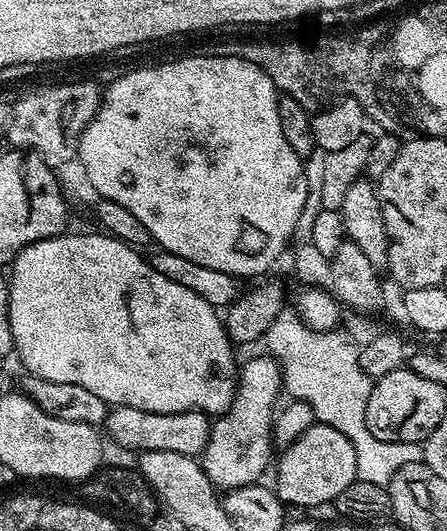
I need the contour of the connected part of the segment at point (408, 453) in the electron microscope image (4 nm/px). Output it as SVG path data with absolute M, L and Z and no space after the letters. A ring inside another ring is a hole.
M285 307L263 338L266 352L282 368L282 386L292 400L307 401L320 424L336 427L354 445L357 455L356 478L387 486L392 475L403 466L422 458L422 448L414 442L377 439L367 429L365 407L371 394L372 378L360 367L359 350L353 334L337 327L317 332L300 319L298 312Z

